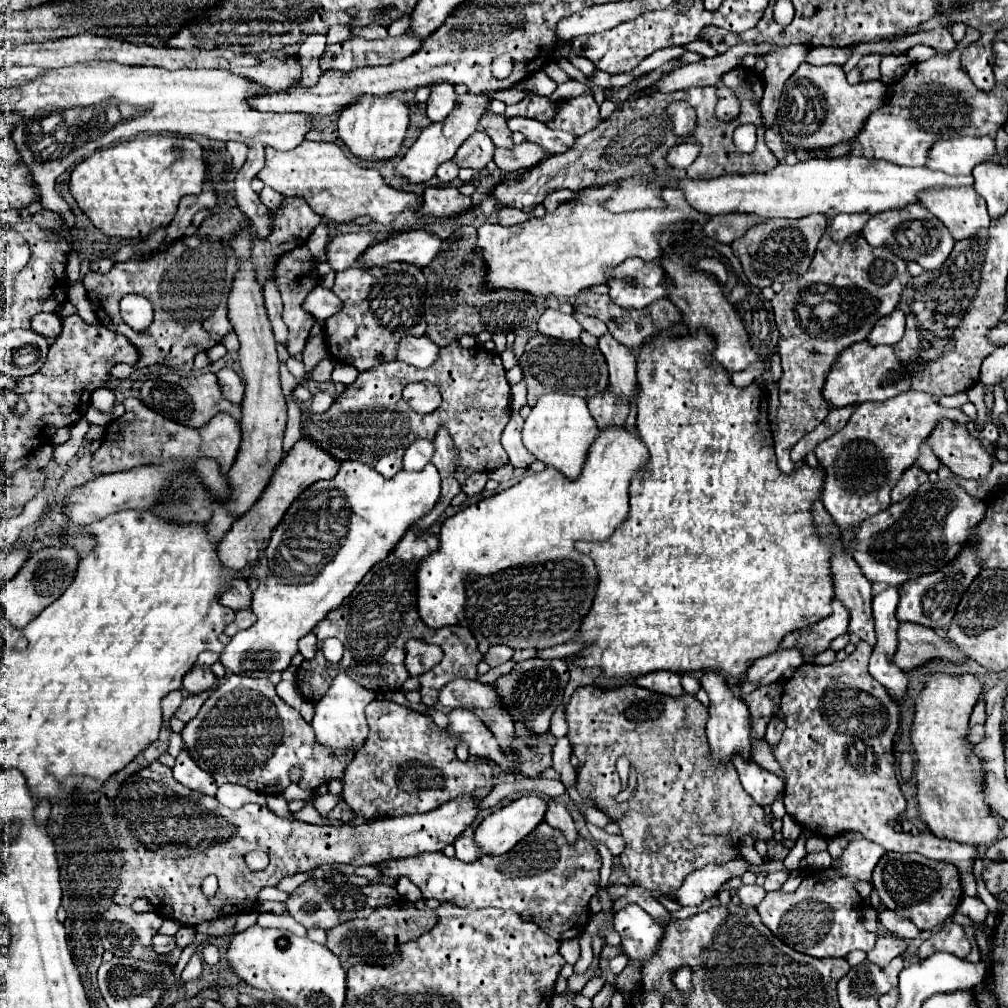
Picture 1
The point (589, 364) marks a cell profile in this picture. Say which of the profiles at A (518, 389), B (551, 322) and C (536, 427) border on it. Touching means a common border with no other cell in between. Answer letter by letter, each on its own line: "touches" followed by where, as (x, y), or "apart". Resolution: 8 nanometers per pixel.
A: touches (527, 390)
B: touches (557, 338)
C: touches (559, 392)

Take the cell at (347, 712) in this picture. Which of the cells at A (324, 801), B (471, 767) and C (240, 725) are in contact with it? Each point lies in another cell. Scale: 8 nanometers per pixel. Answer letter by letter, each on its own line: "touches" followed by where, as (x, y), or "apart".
A: apart
B: touches (366, 724)
C: touches (326, 744)

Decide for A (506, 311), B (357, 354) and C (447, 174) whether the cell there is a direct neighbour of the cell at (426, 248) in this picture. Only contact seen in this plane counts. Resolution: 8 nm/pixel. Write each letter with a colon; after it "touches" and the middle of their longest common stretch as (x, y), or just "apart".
A: touches (435, 257)
B: touches (389, 263)
C: apart

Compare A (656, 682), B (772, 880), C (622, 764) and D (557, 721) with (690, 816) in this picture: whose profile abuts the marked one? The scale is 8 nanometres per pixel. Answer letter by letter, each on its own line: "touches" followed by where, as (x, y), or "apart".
A: touches (657, 692)
B: apart
C: touches (617, 770)
D: touches (565, 720)

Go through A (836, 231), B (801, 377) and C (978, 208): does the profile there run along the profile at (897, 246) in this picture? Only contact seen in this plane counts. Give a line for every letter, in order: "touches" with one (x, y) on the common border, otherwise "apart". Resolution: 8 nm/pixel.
A: touches (864, 224)
B: touches (882, 246)
C: touches (938, 219)

